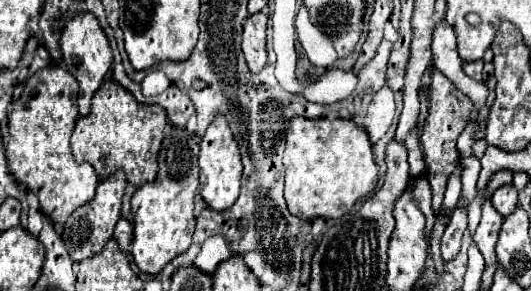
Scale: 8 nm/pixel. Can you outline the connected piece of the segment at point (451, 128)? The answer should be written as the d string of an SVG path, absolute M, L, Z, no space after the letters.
M432 69L428 119L424 121L422 131L420 131L420 145L422 145L424 161L426 161L426 167L428 167L426 169L428 181L430 181L430 187L432 187L432 209L438 215L440 215L440 209L442 209L442 199L444 199L444 189L446 189L448 175L454 171L456 159L458 159L456 139L466 127L470 111L472 111L472 101L462 91L458 91L446 75L442 75L438 69Z

